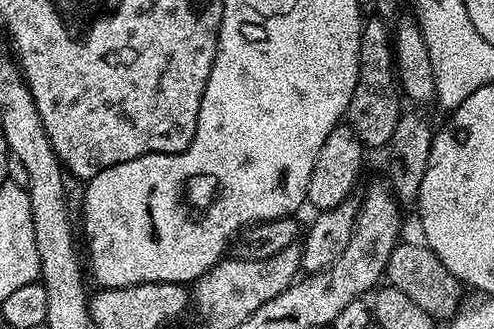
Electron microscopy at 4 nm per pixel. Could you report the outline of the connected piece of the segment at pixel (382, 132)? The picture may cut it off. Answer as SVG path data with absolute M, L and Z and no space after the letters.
M372 16L360 27L360 67L358 68L358 80L354 88L354 96L348 105L346 115L347 125L358 136L358 140L369 151L387 147L388 142L394 136L394 128L398 128L398 120L402 113L402 91L396 81L396 60L392 49L390 37L390 26L385 19L379 16Z

